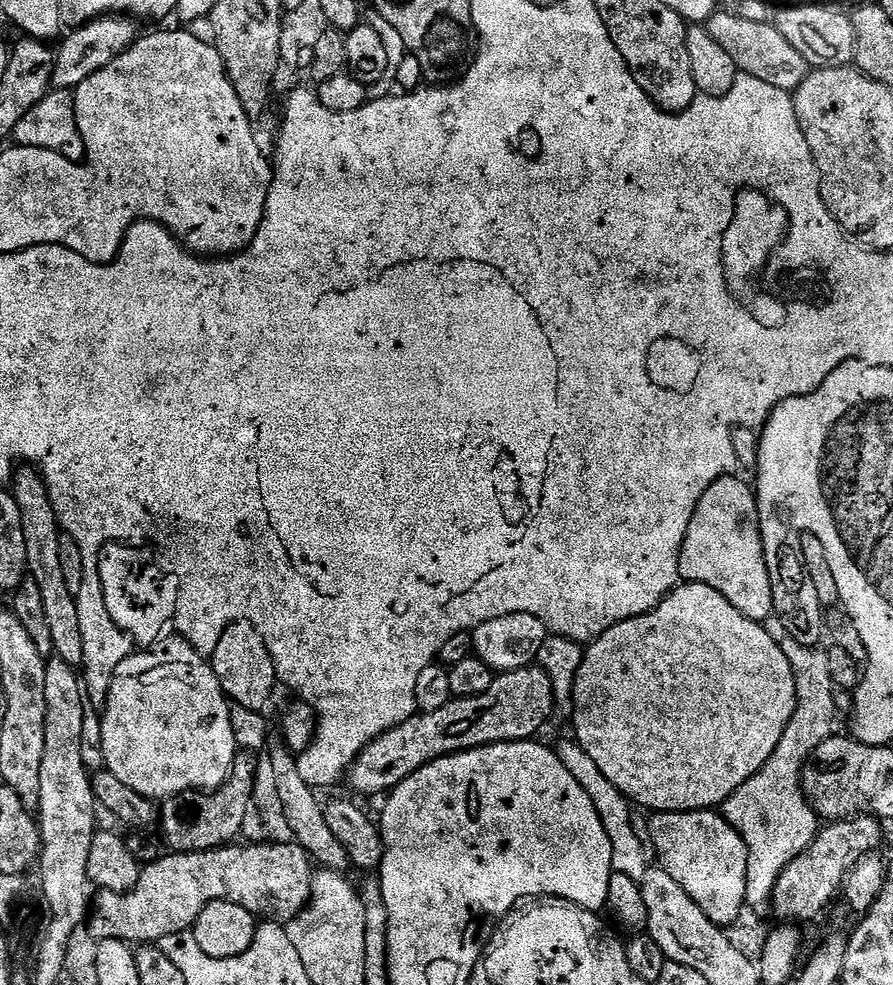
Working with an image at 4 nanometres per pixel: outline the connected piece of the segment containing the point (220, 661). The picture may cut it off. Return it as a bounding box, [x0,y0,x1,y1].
[210,620,278,712]

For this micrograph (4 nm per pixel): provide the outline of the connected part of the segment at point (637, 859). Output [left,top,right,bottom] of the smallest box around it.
[554,738,650,883]

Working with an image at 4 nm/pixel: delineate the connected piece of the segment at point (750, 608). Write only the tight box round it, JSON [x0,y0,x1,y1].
[680,474,776,622]

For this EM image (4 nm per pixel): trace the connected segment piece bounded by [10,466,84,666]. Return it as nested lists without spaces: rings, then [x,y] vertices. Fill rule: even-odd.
[[[21,467],[15,473],[10,491],[16,496],[18,510],[22,510],[22,530],[26,534],[28,574],[42,594],[42,606],[46,610],[46,623],[50,626],[54,653],[70,665],[83,665],[82,625],[78,622],[76,596],[70,594],[70,589],[66,586],[66,578],[62,574],[62,557],[58,555],[62,529],[44,477],[35,467]]]

